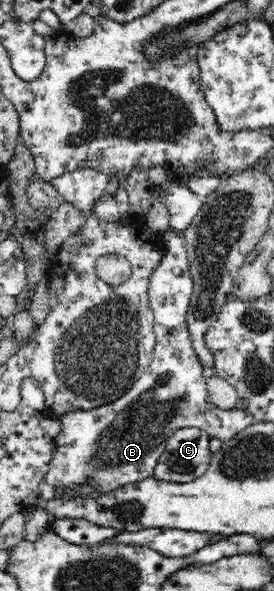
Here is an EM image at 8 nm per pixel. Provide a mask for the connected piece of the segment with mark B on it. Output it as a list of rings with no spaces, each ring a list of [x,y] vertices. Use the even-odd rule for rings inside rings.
[[[170,226],[162,234],[165,253],[159,266],[155,267],[149,277],[148,305],[154,314],[153,329],[156,336],[151,366],[148,366],[148,369],[125,394],[121,395],[121,398],[91,410],[74,410],[56,416],[62,428],[59,434],[52,438],[54,449],[51,466],[48,467],[44,478],[56,490],[58,500],[76,499],[77,493],[67,492],[77,492],[85,486],[91,486],[91,482],[92,486],[96,486],[100,492],[110,493],[120,486],[151,477],[159,456],[165,452],[169,437],[180,428],[201,428],[209,435],[209,438],[227,441],[233,439],[241,430],[256,423],[248,412],[243,412],[243,409],[233,407],[222,411],[211,402],[211,397],[208,396],[207,381],[202,373],[203,366],[192,348],[191,333],[187,328],[186,316],[194,282],[191,273],[188,272],[184,240],[178,236],[178,232]]]

